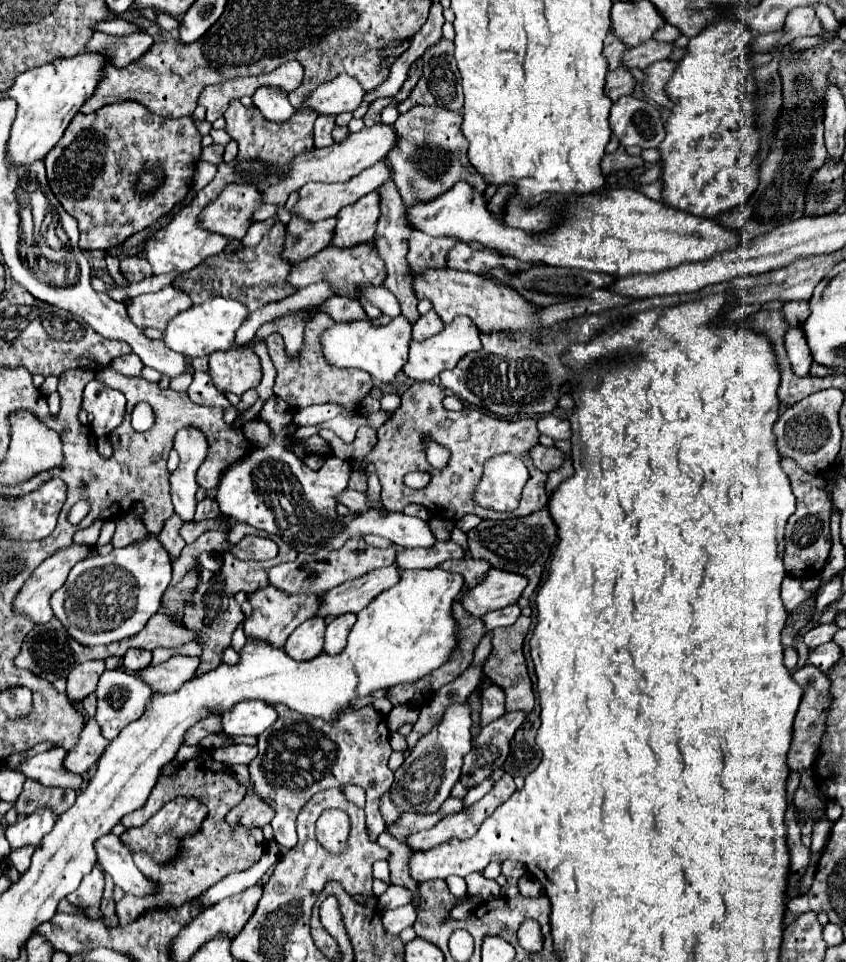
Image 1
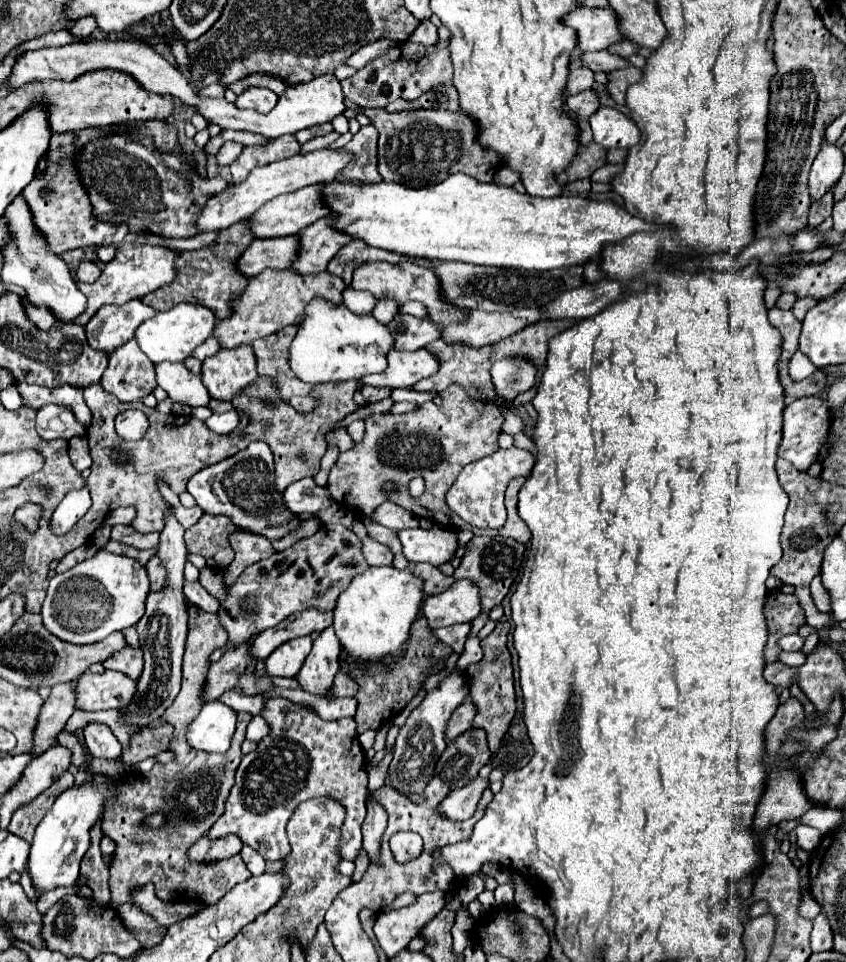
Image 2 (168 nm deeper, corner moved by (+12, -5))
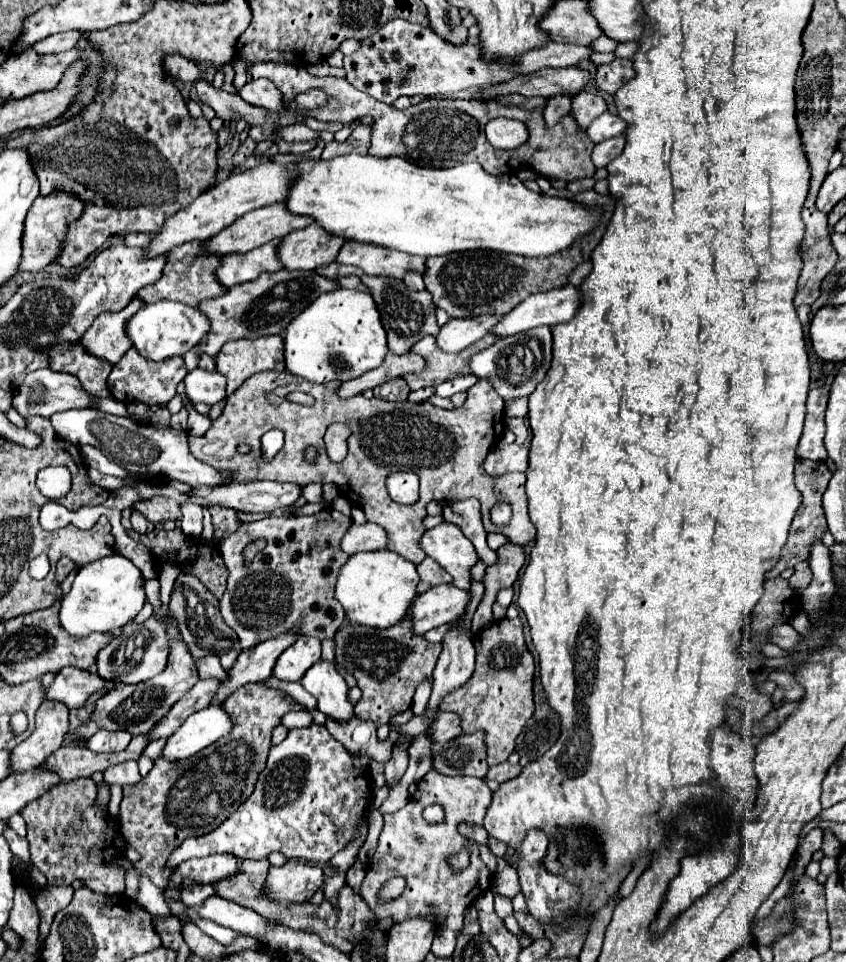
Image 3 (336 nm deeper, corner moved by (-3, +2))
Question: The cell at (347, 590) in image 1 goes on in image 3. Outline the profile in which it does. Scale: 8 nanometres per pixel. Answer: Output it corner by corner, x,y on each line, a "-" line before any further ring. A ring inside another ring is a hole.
296,629
290,633
282,633
278,637
272,637
268,641
262,641
258,643
256,647
252,649
246,649
238,655
238,661
236,665
232,667
230,671
230,681
228,683
222,683
214,701
220,701
224,703
228,693
236,691
240,685
246,685
246,683
256,683
256,681
262,681
262,679
268,679
272,675
272,669
276,665
276,659
280,657
280,653
284,649
288,649
296,639
300,637
300,633
296,633

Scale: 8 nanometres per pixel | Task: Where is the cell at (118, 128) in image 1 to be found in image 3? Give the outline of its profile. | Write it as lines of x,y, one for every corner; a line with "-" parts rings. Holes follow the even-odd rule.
56,191
56,193
48,193
48,195
38,195
34,199
32,207
28,209
28,215
26,215
26,221
24,221
22,257
20,257
18,271
36,273
36,271
44,269
48,263
52,263
60,253
60,247
62,247
62,243
66,239
66,233
68,233
70,225
80,219
84,207
86,207
86,201
82,201
78,195
68,193
68,191

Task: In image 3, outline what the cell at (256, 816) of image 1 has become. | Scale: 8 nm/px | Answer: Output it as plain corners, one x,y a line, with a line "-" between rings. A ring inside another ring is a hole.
214,853
204,859
192,859
184,861
178,865
174,877
172,877
172,887
184,887
186,883
214,883
220,881
222,877
234,873
238,867
238,857
230,853

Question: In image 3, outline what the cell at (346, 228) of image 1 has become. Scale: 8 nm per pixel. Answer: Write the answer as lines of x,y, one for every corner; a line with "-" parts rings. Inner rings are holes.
312,223
306,229
294,231
282,239
280,261
290,271
314,271
322,265
334,263
344,243
344,237
324,233
318,223

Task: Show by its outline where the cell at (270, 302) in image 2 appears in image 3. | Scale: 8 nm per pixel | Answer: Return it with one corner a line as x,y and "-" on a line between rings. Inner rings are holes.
280,269
274,273
262,273
258,279
230,287
222,297
200,303
200,311
208,313
212,329
208,339
200,343
200,351
218,355
224,343
236,339
256,339
262,335
282,335
286,327
298,317
318,295
338,289
336,279
326,279
316,271
288,271

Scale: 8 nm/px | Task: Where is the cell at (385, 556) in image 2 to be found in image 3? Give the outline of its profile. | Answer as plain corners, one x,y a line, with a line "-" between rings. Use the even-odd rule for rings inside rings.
376,523
352,525
348,535
344,535
342,539
342,549
348,555
360,551
382,551
386,549
386,545
388,545
388,531

